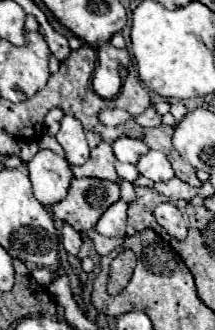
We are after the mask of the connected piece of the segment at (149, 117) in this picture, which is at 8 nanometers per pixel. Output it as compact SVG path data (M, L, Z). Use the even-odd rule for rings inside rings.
M150 106L150 108L146 108L146 112L142 112L140 116L136 116L134 120L136 120L140 126L158 126L158 124L162 122L162 116L156 112L154 106Z

